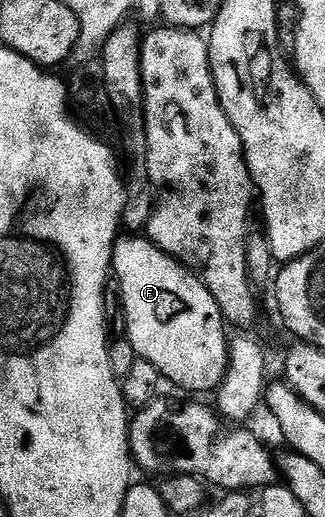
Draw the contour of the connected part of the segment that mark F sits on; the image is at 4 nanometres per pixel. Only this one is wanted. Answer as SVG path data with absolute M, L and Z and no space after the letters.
M122 235L114 242L113 276L116 288L121 293L121 300L126 316L125 340L132 343L141 360L152 363L156 371L167 382L187 389L187 394L206 393L217 390L221 385L226 368L230 366L230 347L228 344L228 326L222 319L222 312L212 299L212 291L198 277L197 272L181 265L162 249L152 244L142 235Z

